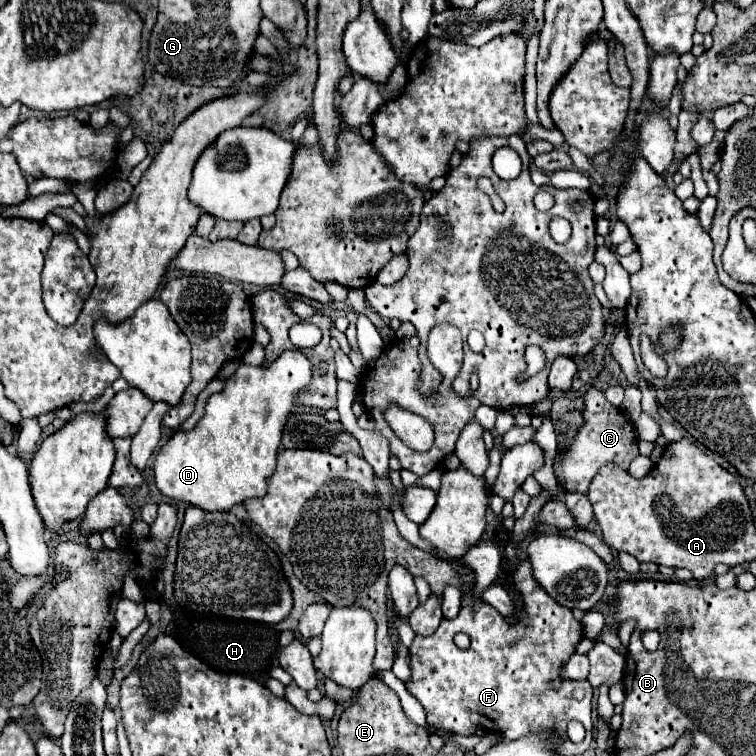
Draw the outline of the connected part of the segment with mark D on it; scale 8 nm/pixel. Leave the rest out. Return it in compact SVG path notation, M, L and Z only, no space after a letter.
M286 350L272 366L240 364L226 380L226 388L210 398L206 414L194 430L178 430L158 452L154 462L154 476L158 490L174 502L184 502L206 512L228 512L234 504L248 498L262 498L266 494L266 480L276 470L276 454L280 448L282 426L294 408L296 392L306 388L312 378L310 360L298 350Z

